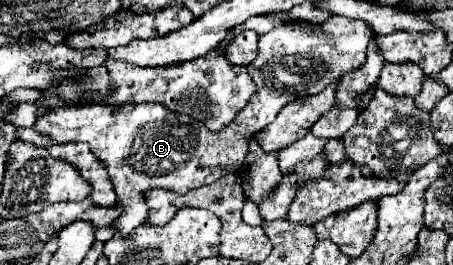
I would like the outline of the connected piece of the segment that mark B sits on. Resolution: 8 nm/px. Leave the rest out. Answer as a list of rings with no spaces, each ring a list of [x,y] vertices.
[[[330,16],[324,24],[314,24],[312,28],[286,24],[262,34],[258,40],[258,56],[246,66],[256,84],[256,96],[252,96],[236,114],[236,120],[220,132],[210,132],[202,122],[190,116],[176,116],[176,112],[168,112],[162,104],[122,104],[120,112],[108,108],[108,104],[50,108],[34,126],[38,132],[44,132],[44,136],[52,136],[58,144],[90,144],[92,154],[108,166],[118,204],[124,206],[124,214],[114,220],[116,230],[128,236],[148,220],[148,204],[144,204],[144,192],[148,192],[148,188],[188,192],[240,170],[248,152],[248,136],[266,128],[284,104],[322,92],[346,72],[362,66],[372,36],[374,32],[362,20],[342,16]]]

